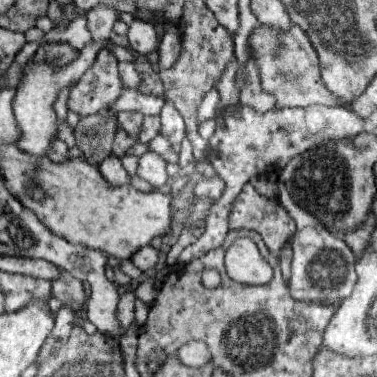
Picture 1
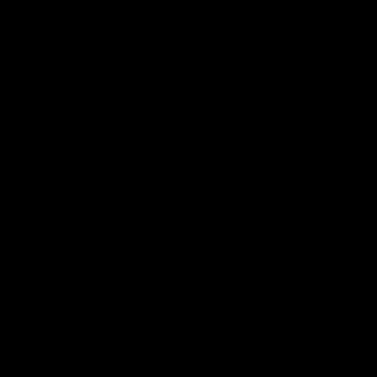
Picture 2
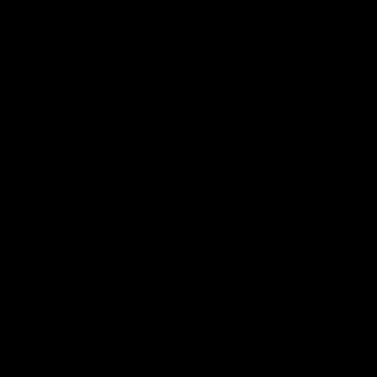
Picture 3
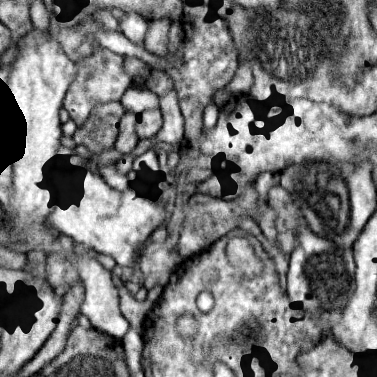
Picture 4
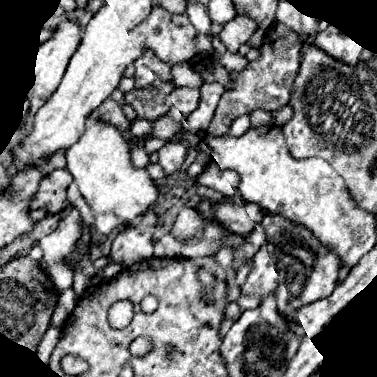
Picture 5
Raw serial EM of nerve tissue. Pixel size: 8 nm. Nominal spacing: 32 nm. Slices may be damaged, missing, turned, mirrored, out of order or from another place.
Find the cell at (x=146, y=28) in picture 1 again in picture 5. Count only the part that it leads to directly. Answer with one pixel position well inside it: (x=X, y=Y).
(x=220, y=11)

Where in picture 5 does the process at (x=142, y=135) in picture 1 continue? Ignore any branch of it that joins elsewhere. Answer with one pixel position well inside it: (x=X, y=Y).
(x=183, y=101)

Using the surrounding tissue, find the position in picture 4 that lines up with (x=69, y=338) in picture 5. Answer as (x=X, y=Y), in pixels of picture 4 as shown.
(x=156, y=374)

